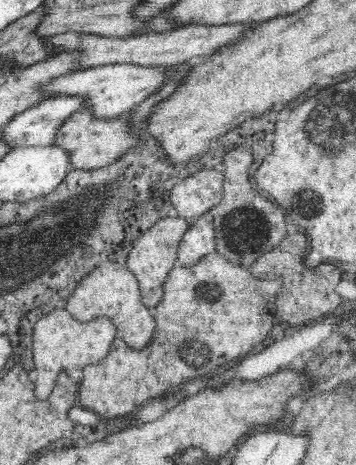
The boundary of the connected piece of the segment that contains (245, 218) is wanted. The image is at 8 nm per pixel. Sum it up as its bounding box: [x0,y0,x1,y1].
[209,148,289,269]

